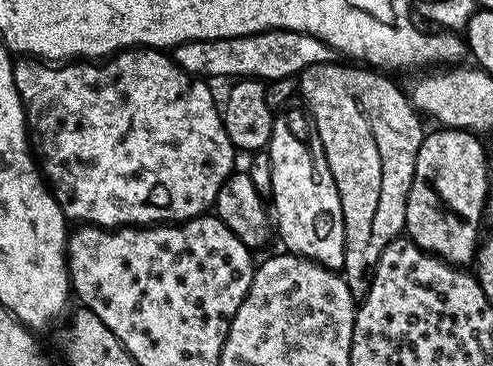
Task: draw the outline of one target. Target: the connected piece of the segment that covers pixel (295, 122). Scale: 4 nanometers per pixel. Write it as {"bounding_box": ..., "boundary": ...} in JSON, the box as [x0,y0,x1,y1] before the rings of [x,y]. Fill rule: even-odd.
{"bounding_box":[268,108,346,271],"boundary":[[[286,108],[275,117],[274,127],[272,128],[272,136],[270,137],[270,145],[268,153],[270,155],[270,163],[273,168],[273,184],[272,184],[272,214],[276,219],[276,234],[282,237],[282,242],[287,251],[298,255],[299,258],[307,258],[313,262],[319,262],[324,268],[329,270],[341,271],[344,264],[344,248],[346,247],[346,237],[344,236],[344,212],[340,208],[340,196],[336,192],[336,184],[332,180],[332,172],[328,168],[328,160],[324,156],[324,148],[320,144],[320,136],[314,127],[314,120],[310,117],[305,109],[290,110],[294,108]]]}

